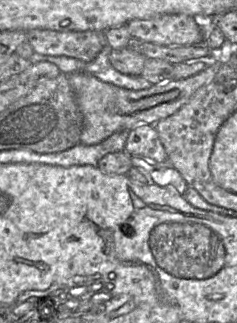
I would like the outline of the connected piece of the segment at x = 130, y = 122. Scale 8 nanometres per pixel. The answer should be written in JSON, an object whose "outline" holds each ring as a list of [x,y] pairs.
{"outline":[[[211,57],[207,67],[193,76],[155,84],[148,89],[138,91],[100,81],[85,71],[67,75],[83,115],[80,143],[84,145],[98,144],[115,132],[130,131],[139,124],[155,125],[158,121],[173,115],[189,101],[200,87],[212,81],[220,65],[221,58]]]}

